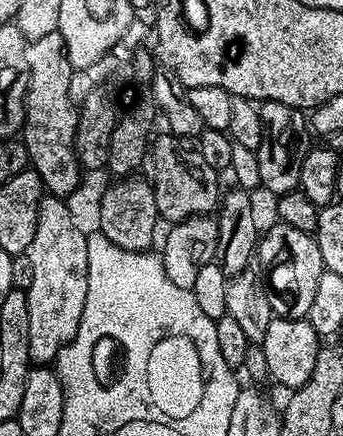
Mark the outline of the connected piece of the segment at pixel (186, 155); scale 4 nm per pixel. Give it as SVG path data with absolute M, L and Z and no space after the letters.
M162 132L161 138L151 145L153 177L151 184L155 191L155 207L162 222L176 223L189 217L204 217L218 208L219 192L217 179L219 173L213 170L196 148L188 149L186 142L172 133Z

